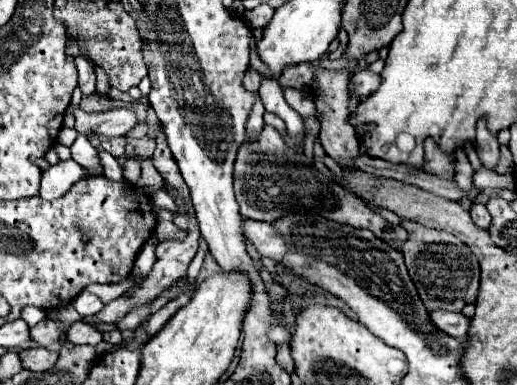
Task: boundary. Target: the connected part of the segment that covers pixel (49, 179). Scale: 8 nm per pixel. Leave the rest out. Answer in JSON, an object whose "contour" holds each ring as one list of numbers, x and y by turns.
{"contour":[[73,159,49,167,41,179,41,199,51,201,63,197,69,191,69,187,79,179,83,179,83,167,77,167]]}

